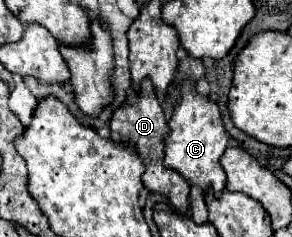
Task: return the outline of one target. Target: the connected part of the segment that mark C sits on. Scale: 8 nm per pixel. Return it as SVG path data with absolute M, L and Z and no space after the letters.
M191 80L183 82L181 100L173 110L173 116L169 120L169 136L165 138L165 168L179 172L189 184L201 188L203 194L213 192L215 196L221 196L221 192L225 190L225 172L219 164L219 158L223 156L227 144L229 136L223 128L217 104L201 96Z

